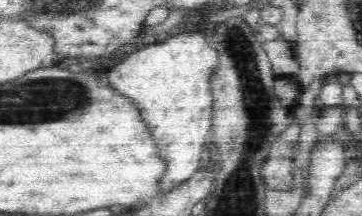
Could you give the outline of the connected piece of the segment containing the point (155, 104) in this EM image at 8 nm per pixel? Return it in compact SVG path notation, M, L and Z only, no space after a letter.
M206 31L190 32L181 34L171 39L151 40L143 49L135 49L119 65L114 66L107 72L107 87L115 91L117 95L127 97L133 101L133 105L139 109L143 123L147 125L157 153L161 161L165 163L165 171L157 183L159 193L169 193L181 183L185 183L197 169L200 169L201 147L210 143L212 129L211 110L212 96L207 75L211 73L212 65L216 63L216 52L213 51L212 43Z

